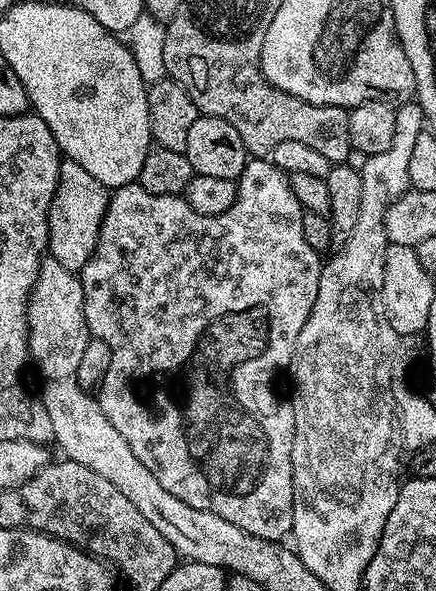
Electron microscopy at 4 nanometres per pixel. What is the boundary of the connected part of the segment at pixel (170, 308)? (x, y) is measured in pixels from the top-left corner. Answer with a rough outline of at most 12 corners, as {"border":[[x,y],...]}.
{"border":[[288,175],[110,195],[99,407],[165,492],[293,524],[275,381],[321,255]]}

